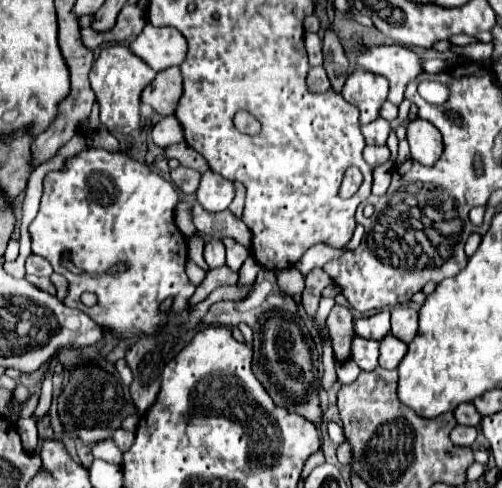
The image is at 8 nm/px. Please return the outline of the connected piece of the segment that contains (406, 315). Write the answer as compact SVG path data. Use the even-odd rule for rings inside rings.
M410 306L392 308L392 334L402 342L410 344L418 330L418 312Z

